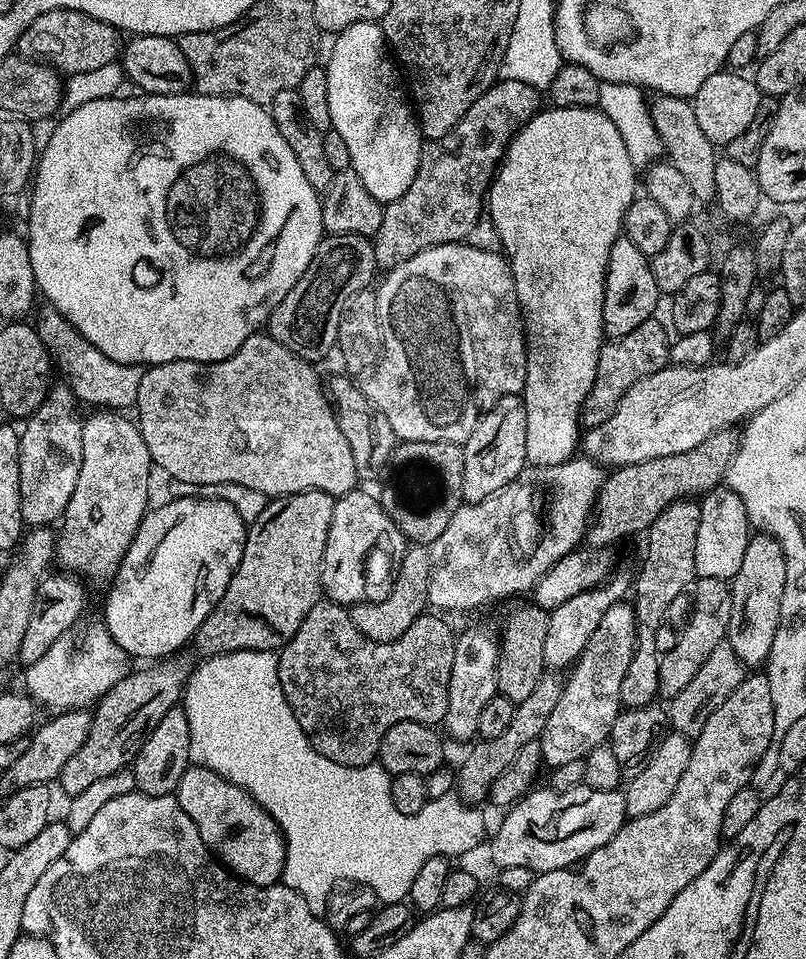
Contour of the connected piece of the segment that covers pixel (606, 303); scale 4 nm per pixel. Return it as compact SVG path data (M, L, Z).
M621 235L610 246L610 258L606 266L604 279L604 297L602 298L602 326L608 340L622 338L622 334L630 334L642 322L653 319L657 315L656 303L662 300L658 290L658 282L654 282L652 261L649 256L642 254L634 242Z

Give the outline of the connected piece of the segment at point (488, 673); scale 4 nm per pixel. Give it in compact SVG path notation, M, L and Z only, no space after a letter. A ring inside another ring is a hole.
M468 628L457 635L454 646L454 670L450 670L450 690L448 709L442 721L448 727L447 735L456 740L471 741L478 733L478 717L490 698L498 695L496 690L496 671L500 657L500 642L497 629Z

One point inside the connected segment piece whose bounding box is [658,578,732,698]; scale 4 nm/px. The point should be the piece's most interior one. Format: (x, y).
(707, 626)

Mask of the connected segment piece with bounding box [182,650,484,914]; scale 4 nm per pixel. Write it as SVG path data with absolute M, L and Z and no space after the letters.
M238 650L201 659L192 669L192 677L182 693L182 707L186 722L190 722L191 763L214 770L214 774L223 780L237 784L266 809L270 818L274 818L284 834L286 846L283 883L302 894L310 910L324 913L330 890L341 880L370 886L381 905L407 901L418 869L429 858L464 856L483 842L481 809L466 803L459 792L453 790L442 794L442 798L428 799L418 814L407 816L394 810L394 798L390 798L392 776L380 763L351 768L330 762L330 758L318 754L298 718L294 718L286 694L282 694L276 657L276 652Z

